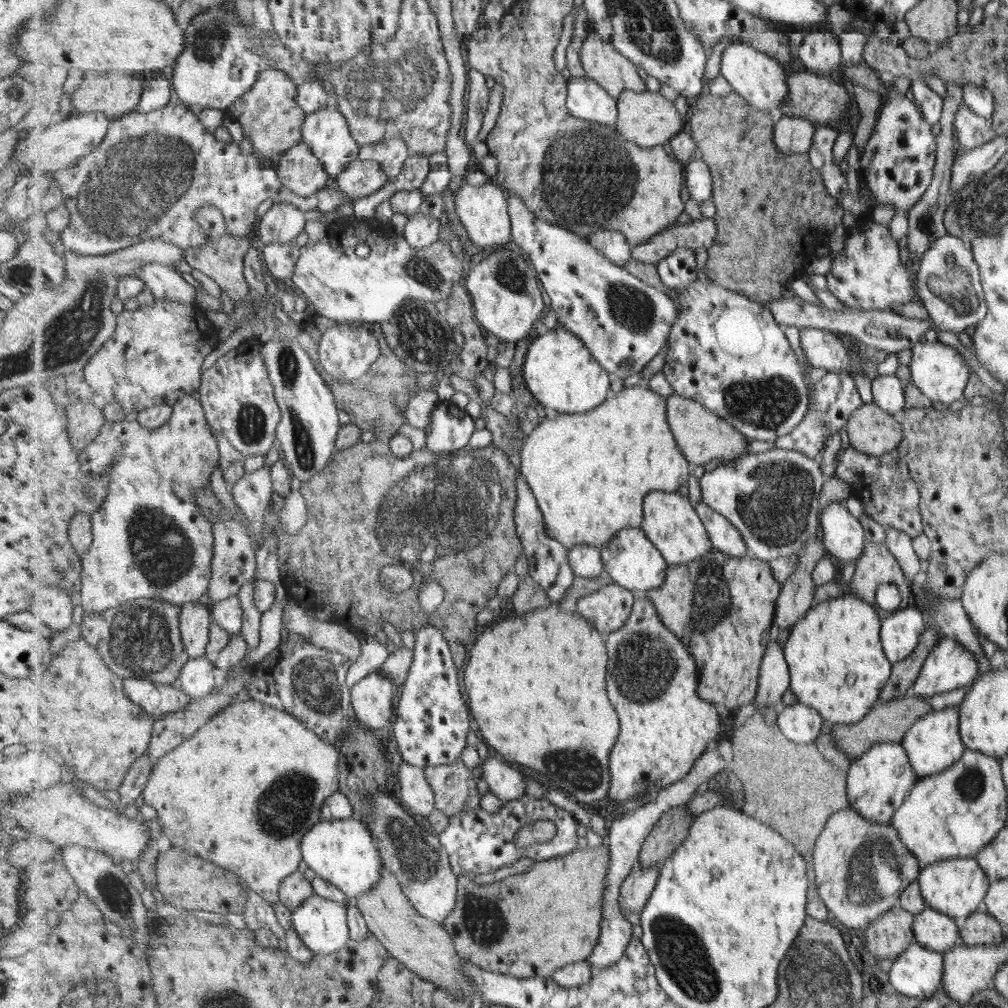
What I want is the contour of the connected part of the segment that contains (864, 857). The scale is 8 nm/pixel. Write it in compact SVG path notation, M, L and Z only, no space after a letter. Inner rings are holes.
M851 806L830 816L814 851L817 893L841 924L856 930L858 914L852 908L872 909L874 916L877 902L898 902L899 892L916 881L920 867L891 826L861 818Z

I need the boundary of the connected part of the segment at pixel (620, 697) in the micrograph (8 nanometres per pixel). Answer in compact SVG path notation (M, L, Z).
M647 595L635 603L634 611L620 630L606 636L609 696L620 715L620 736L610 756L612 785L609 798L619 802L647 792L657 794L659 790L683 780L723 732L719 710L697 692L700 666L689 654L687 646L669 630L657 612L655 603Z

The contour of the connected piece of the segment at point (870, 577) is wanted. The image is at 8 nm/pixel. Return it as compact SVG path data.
M867 542L863 557L856 564L850 588L853 594L865 599L871 606L874 606L880 618L885 619L888 617L889 612L881 610L877 606L877 586L880 584L893 584L899 590L902 598L899 609L903 610L907 607L909 586L907 586L907 580L903 580L900 563L888 551L886 545Z

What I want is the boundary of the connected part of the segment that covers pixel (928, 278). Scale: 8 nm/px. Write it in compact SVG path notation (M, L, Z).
M947 234L929 243L928 249L920 256L916 274L916 290L920 302L932 320L936 331L957 334L970 331L986 313L986 304L981 296L981 286L973 286L973 280L967 270L977 270L971 262L971 251L962 240Z

